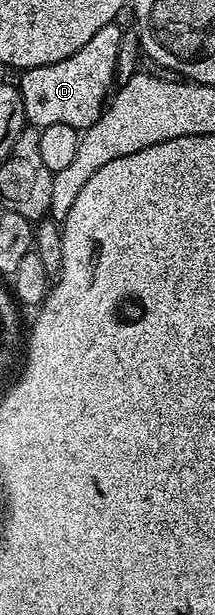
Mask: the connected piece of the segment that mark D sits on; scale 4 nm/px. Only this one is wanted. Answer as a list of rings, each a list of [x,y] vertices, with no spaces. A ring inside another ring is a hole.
[[[119,23],[106,25],[81,47],[81,51],[69,55],[69,59],[22,70],[20,77],[23,78],[17,81],[17,88],[23,96],[28,122],[40,130],[50,124],[68,124],[78,131],[93,127],[93,123],[103,116],[117,85],[115,72],[124,30]]]

